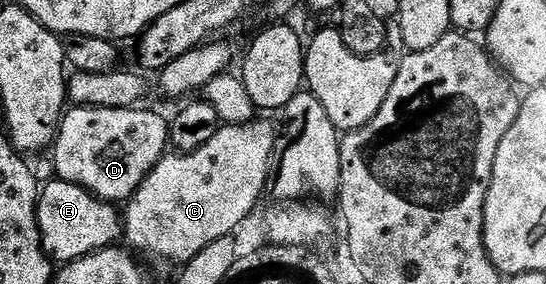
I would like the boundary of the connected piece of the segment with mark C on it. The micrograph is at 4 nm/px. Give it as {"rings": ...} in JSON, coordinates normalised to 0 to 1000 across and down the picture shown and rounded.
{"rings":[[[465,419],[452,440],[407,437],[394,475],[363,528],[348,539],[317,532],[297,553],[227,725],[225,835],[231,852],[236,845],[234,873],[245,894],[260,908],[275,905],[295,933],[335,940],[357,912],[372,870],[394,856],[394,842],[432,824],[432,806],[462,757],[478,690],[489,680],[509,479],[509,444],[505,454],[496,430],[476,419]]]}

